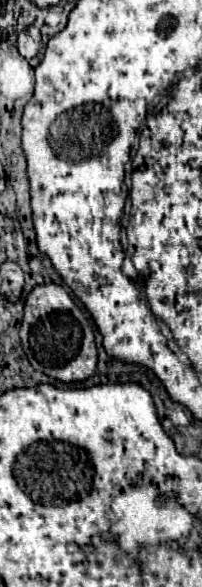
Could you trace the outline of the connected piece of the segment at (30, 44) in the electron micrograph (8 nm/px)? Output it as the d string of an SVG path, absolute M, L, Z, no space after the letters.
M26 27L18 35L18 51L22 57L32 59L40 49L40 31L36 27Z

